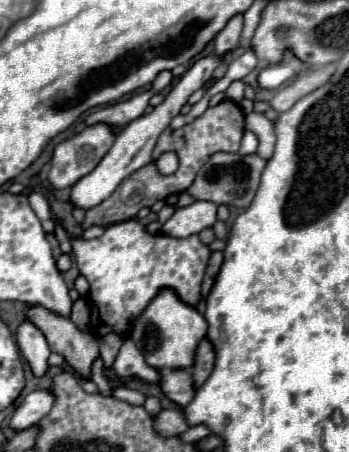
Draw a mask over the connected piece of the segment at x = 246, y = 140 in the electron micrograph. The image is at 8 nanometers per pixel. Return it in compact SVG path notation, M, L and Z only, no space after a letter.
M244 132L244 136L242 136L242 144L240 144L240 150L238 150L238 154L242 154L242 156L246 156L246 154L254 154L256 152L256 146L258 146L258 138L252 134L252 132Z

